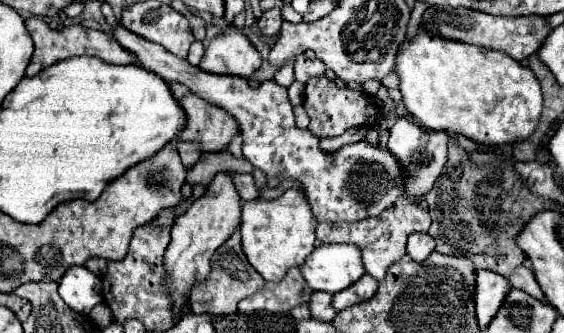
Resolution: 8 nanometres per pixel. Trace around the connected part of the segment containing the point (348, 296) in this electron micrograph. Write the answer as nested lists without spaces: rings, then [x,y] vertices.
[[[364,275],[364,277],[360,277],[358,283],[354,283],[352,287],[348,287],[348,289],[332,295],[332,307],[334,307],[336,311],[340,311],[340,309],[352,307],[352,305],[356,305],[356,303],[368,301],[370,297],[374,297],[376,289],[378,289],[378,281],[372,279],[370,275]]]

